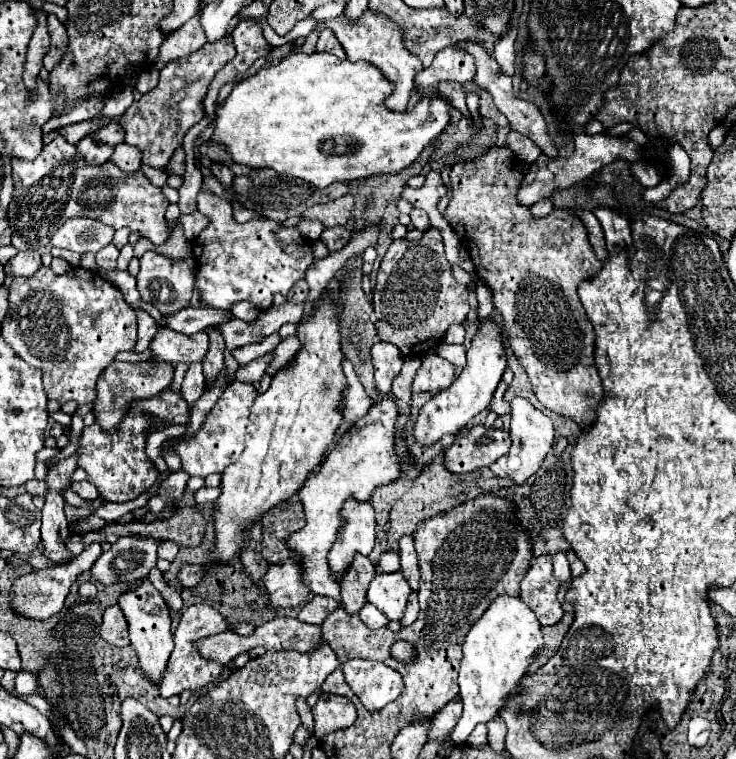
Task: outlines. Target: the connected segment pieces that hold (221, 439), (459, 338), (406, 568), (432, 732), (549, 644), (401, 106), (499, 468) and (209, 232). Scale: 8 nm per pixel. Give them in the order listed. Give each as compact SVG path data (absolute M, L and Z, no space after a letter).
M237 381L233 382L225 388L219 402L211 408L211 412L207 414L199 432L195 432L191 438L179 436L177 440L175 438L167 440L161 446L161 454L167 450L177 452L181 458L183 472L187 472L189 476L205 478L207 474L213 474L213 472L221 474L241 454L243 434L245 434L245 426L247 426L247 418L249 418L249 408L253 406L255 398L257 398L255 386Z
M461 324L449 326L449 330L445 334L445 342L447 344L463 344L463 338L465 338L465 330L463 330Z
M411 536L401 538L399 552L401 552L401 572L407 578L409 586L417 588L417 584L419 584L419 566L417 566L417 554L415 554Z
M451 700L445 708L441 708L441 712L437 712L437 716L433 716L431 728L429 728L429 738L449 740L449 734L451 734L455 722L459 720L459 716L461 716L461 702Z
M565 612L563 618L561 618L557 624L553 624L553 626L543 626L543 628L541 628L541 630L543 630L543 638L545 638L545 648L543 648L543 652L535 658L535 662L529 666L529 672L533 672L535 668L539 668L549 656L553 656L553 654L557 652L557 648L561 646L561 640L563 640L565 632L569 630L571 622L573 622L573 614L571 614L571 612Z
M371 10L365 12L365 16L361 16L361 20L357 24L341 24L341 18L335 18L335 20L325 20L329 28L333 28L335 36L339 38L341 46L345 48L347 52L347 60L351 62L359 62L359 60L365 60L373 66L377 66L383 76L393 82L393 92L391 96L385 98L383 106L393 110L393 112L405 112L407 110L407 102L409 102L409 94L415 86L415 74L419 70L423 70L421 62L417 62L417 58L405 50L403 42L401 42L401 30L391 24L391 20L387 16L381 16L381 14L375 14Z
M513 398L511 400L511 450L505 458L499 458L489 466L491 472L499 478L511 478L517 484L523 484L531 474L535 474L545 458L545 454L551 450L553 444L553 422L549 416L545 416L541 410L537 410L527 398Z
M209 190L199 192L197 206L209 220L207 228L193 240L193 256L199 262L197 288L201 290L201 300L205 304L231 308L231 304L247 300L259 306L259 310L267 310L273 304L273 296L277 292L287 294L313 262L311 246L297 228L283 228L273 220L239 224L233 218L229 202Z

